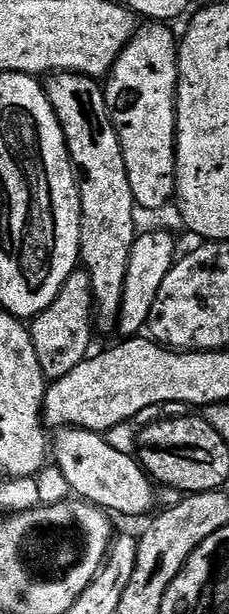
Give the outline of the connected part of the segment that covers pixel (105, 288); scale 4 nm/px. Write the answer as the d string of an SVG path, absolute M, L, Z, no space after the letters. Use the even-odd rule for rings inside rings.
M55 74L44 83L55 116L63 128L65 143L69 149L69 158L79 171L81 192L81 257L80 265L91 276L93 288L93 305L95 307L95 326L98 331L114 330L119 326L123 288L127 280L127 264L131 260L131 248L137 239L139 227L137 218L137 201L131 192L131 180L127 180L127 164L123 160L123 148L117 135L115 124L111 120L109 105L105 99L102 83L86 74Z

